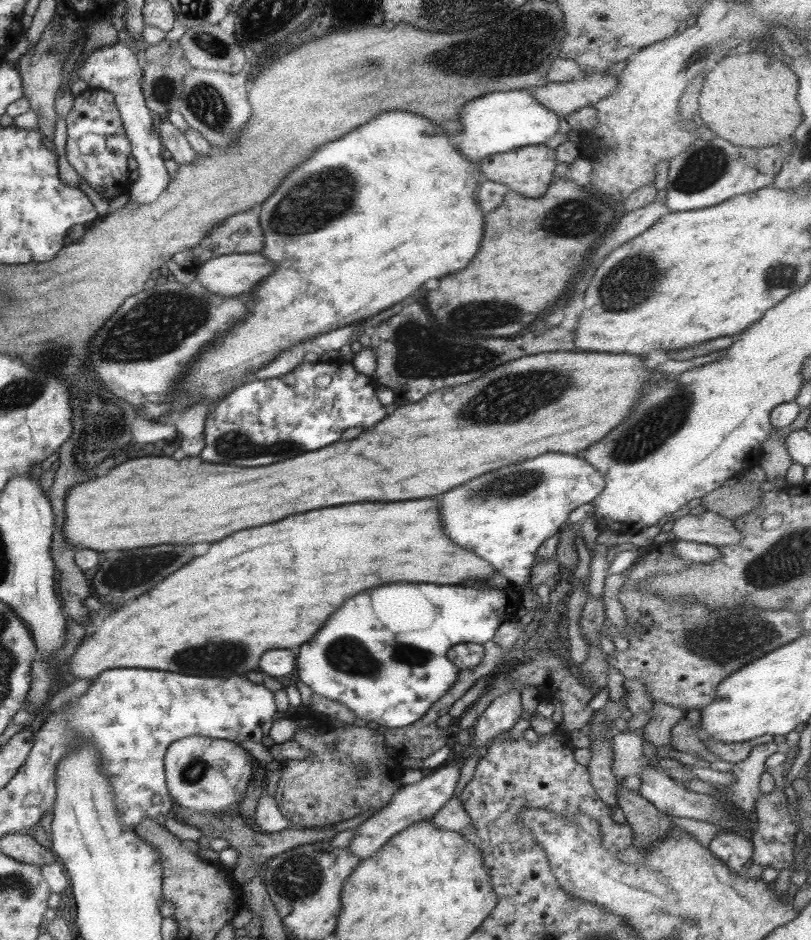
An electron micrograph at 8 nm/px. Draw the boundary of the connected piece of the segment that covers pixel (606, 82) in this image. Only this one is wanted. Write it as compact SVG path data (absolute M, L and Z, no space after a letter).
M607 71L583 74L571 81L551 82L528 88L533 100L547 110L566 118L571 112L585 106L592 106L607 97L617 87L618 76Z

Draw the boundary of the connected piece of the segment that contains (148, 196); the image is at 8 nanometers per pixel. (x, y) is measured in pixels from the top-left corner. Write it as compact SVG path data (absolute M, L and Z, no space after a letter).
M117 43L114 46L103 46L99 50L94 50L89 53L86 61L80 62L80 64L79 68L75 68L80 85L103 90L114 96L114 103L131 147L130 156L136 160L136 170L139 174L129 186L127 200L131 203L139 203L139 205L155 201L159 193L168 186L170 177L163 167L164 160L161 158L163 146L157 131L151 127L151 115L145 106L141 87L139 87L142 68L140 54L135 53L133 48L129 48L124 43Z

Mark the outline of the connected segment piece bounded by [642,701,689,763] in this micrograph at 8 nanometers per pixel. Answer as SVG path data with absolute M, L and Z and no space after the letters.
M655 701L652 703L652 717L642 728L642 734L644 738L654 746L654 754L658 762L663 763L670 762L673 759L675 760L675 758L657 757L657 749L659 749L660 746L669 745L668 739L673 725L679 720L688 717L689 716L683 712L683 709L661 703L661 701Z

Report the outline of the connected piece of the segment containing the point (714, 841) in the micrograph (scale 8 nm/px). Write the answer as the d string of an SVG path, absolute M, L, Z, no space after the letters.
M727 831L717 832L711 839L708 849L736 876L742 873L743 864L751 859L753 852L749 838Z

